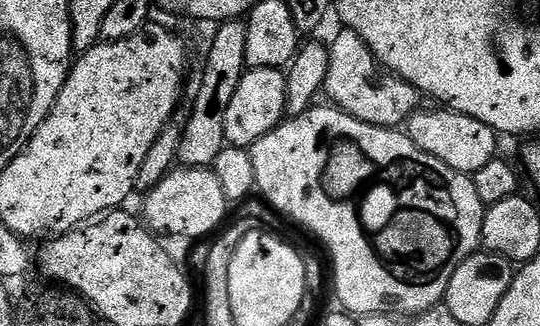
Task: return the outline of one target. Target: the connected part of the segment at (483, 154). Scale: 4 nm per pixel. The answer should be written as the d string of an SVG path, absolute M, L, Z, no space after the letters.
M446 107L431 108L435 109L427 109L424 113L422 111L412 113L411 120L405 125L407 136L413 139L413 143L417 143L417 147L421 147L421 151L441 159L441 163L445 163L453 171L468 175L474 175L477 171L481 171L481 167L485 167L485 163L496 160L497 134L495 130L464 113L454 113L453 110Z

